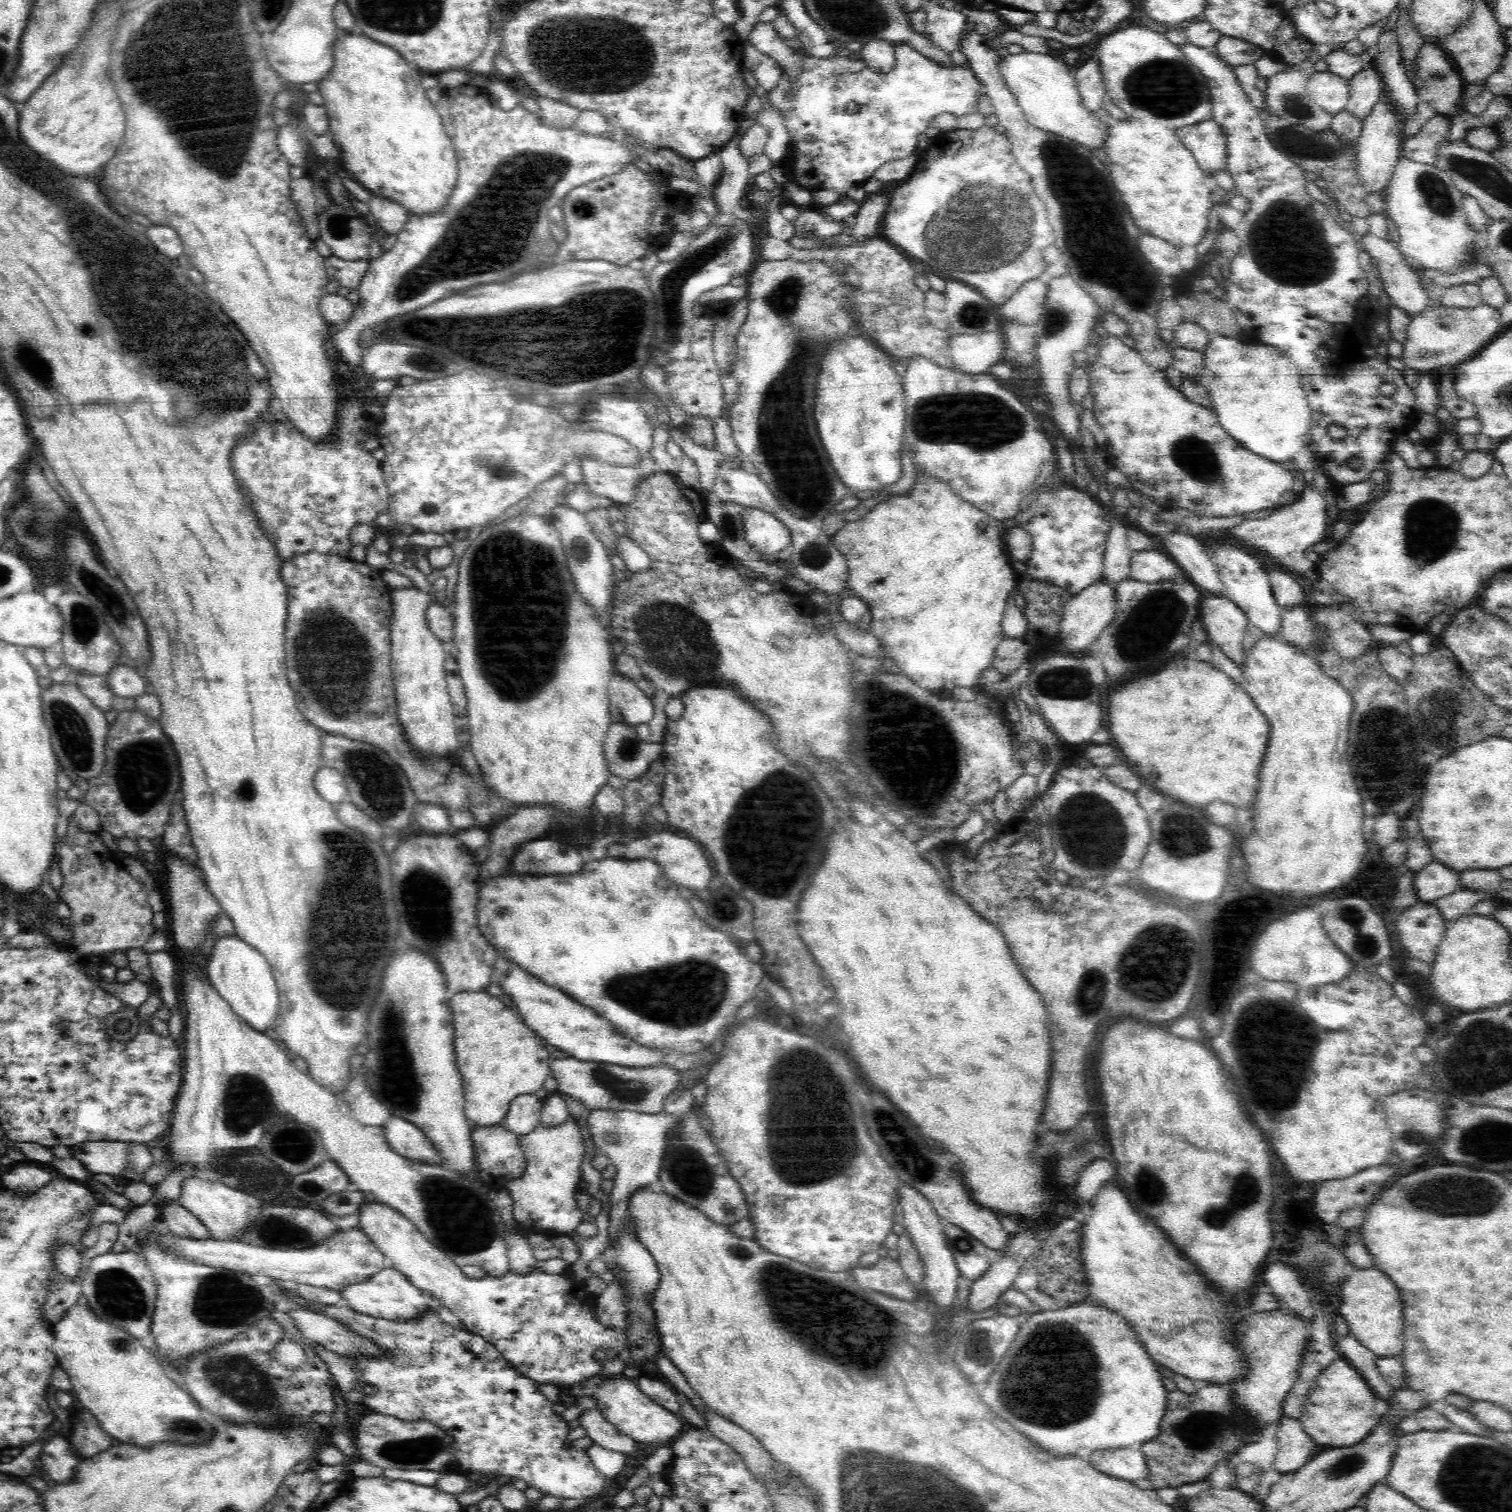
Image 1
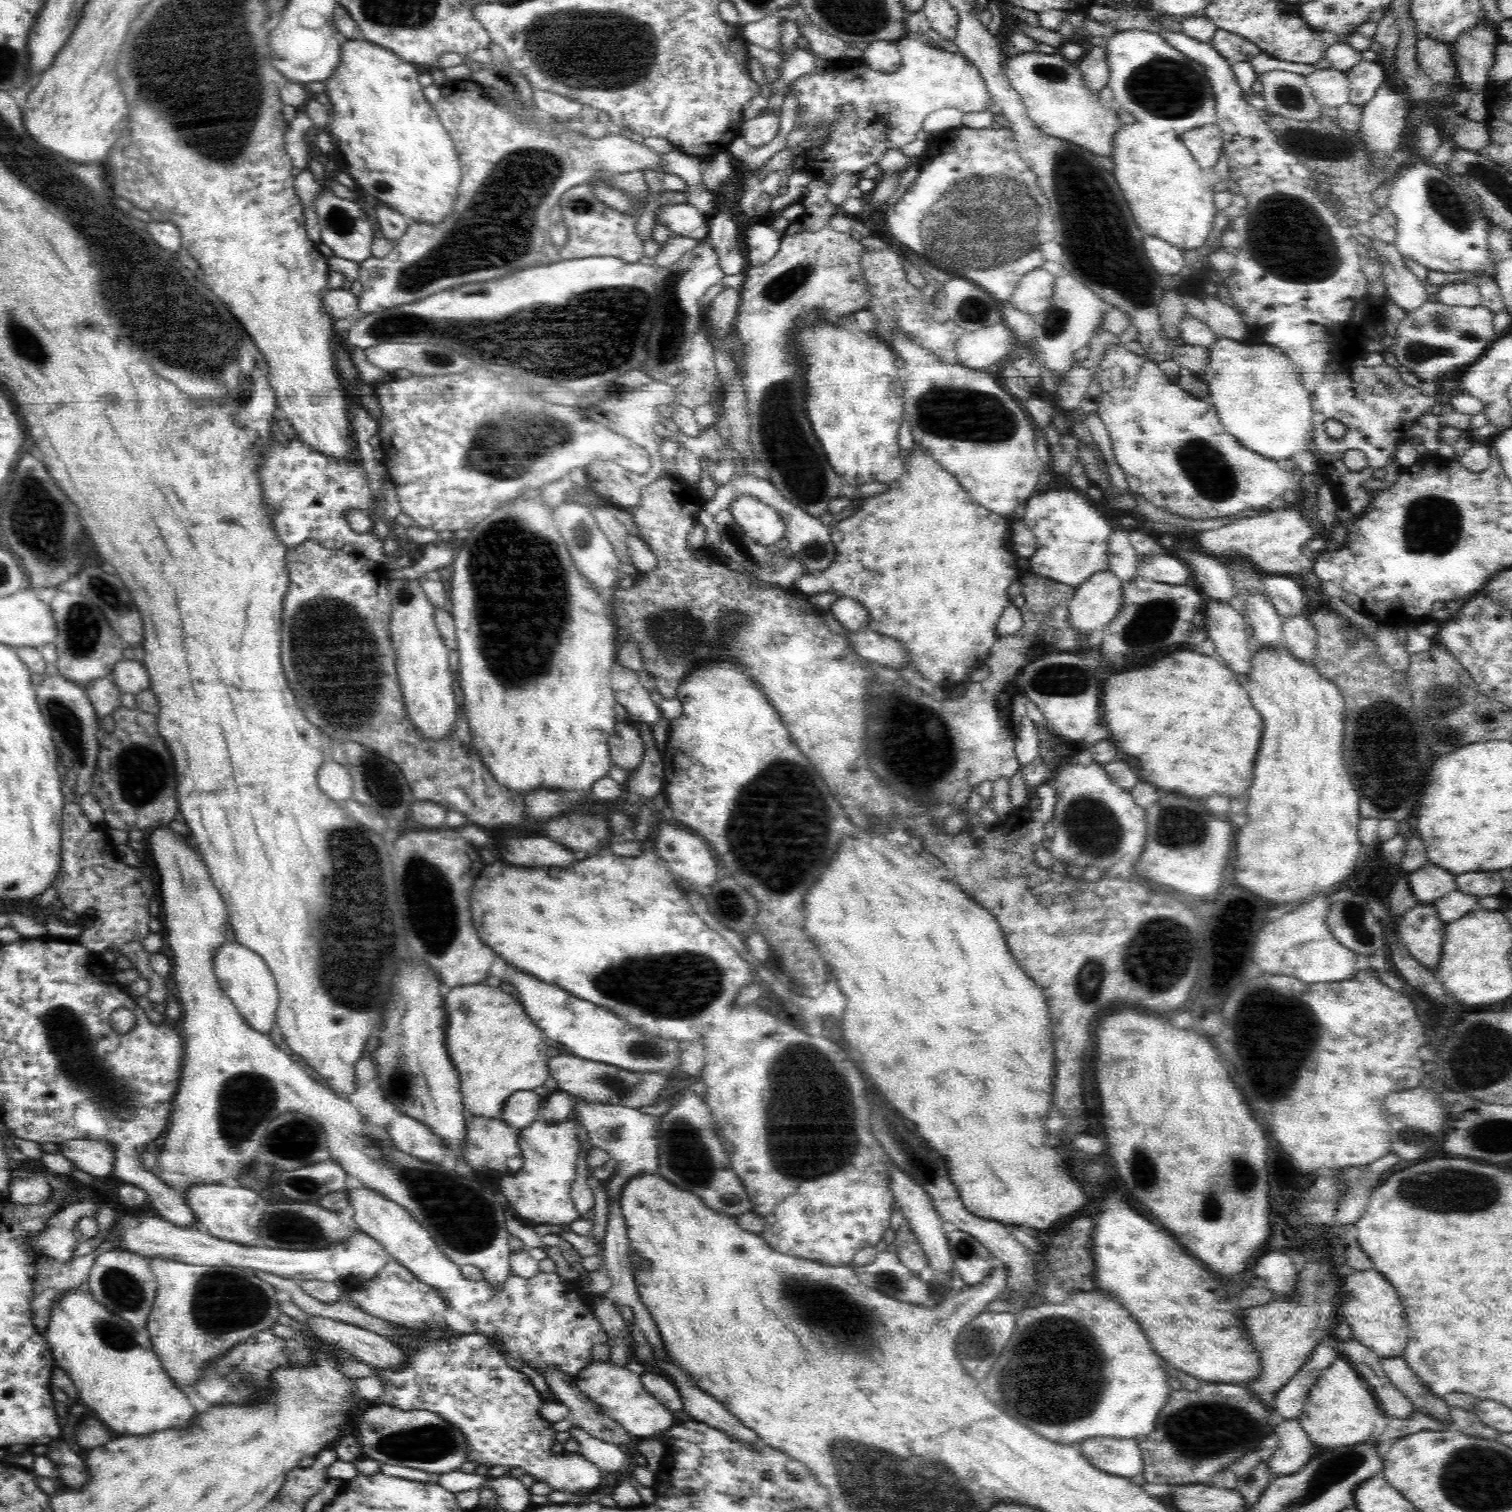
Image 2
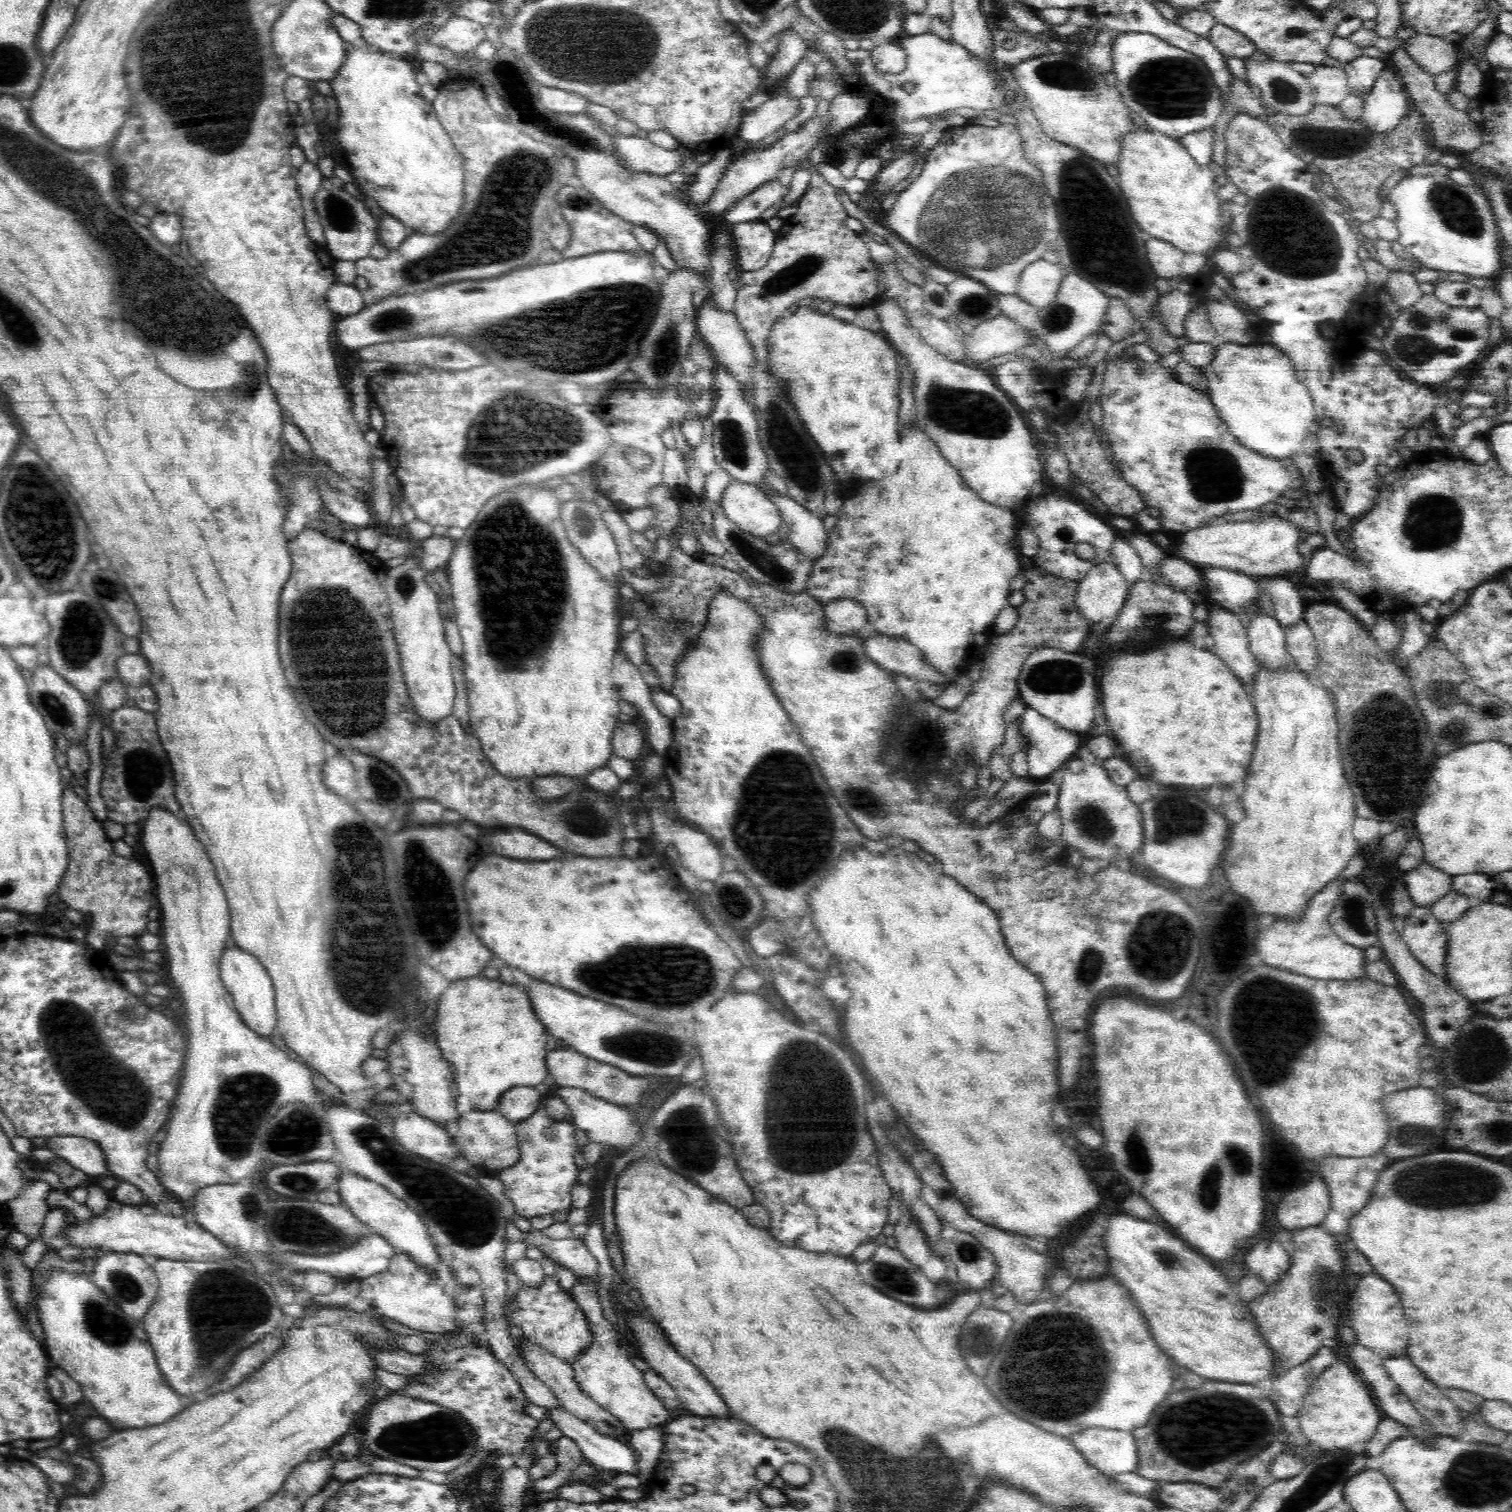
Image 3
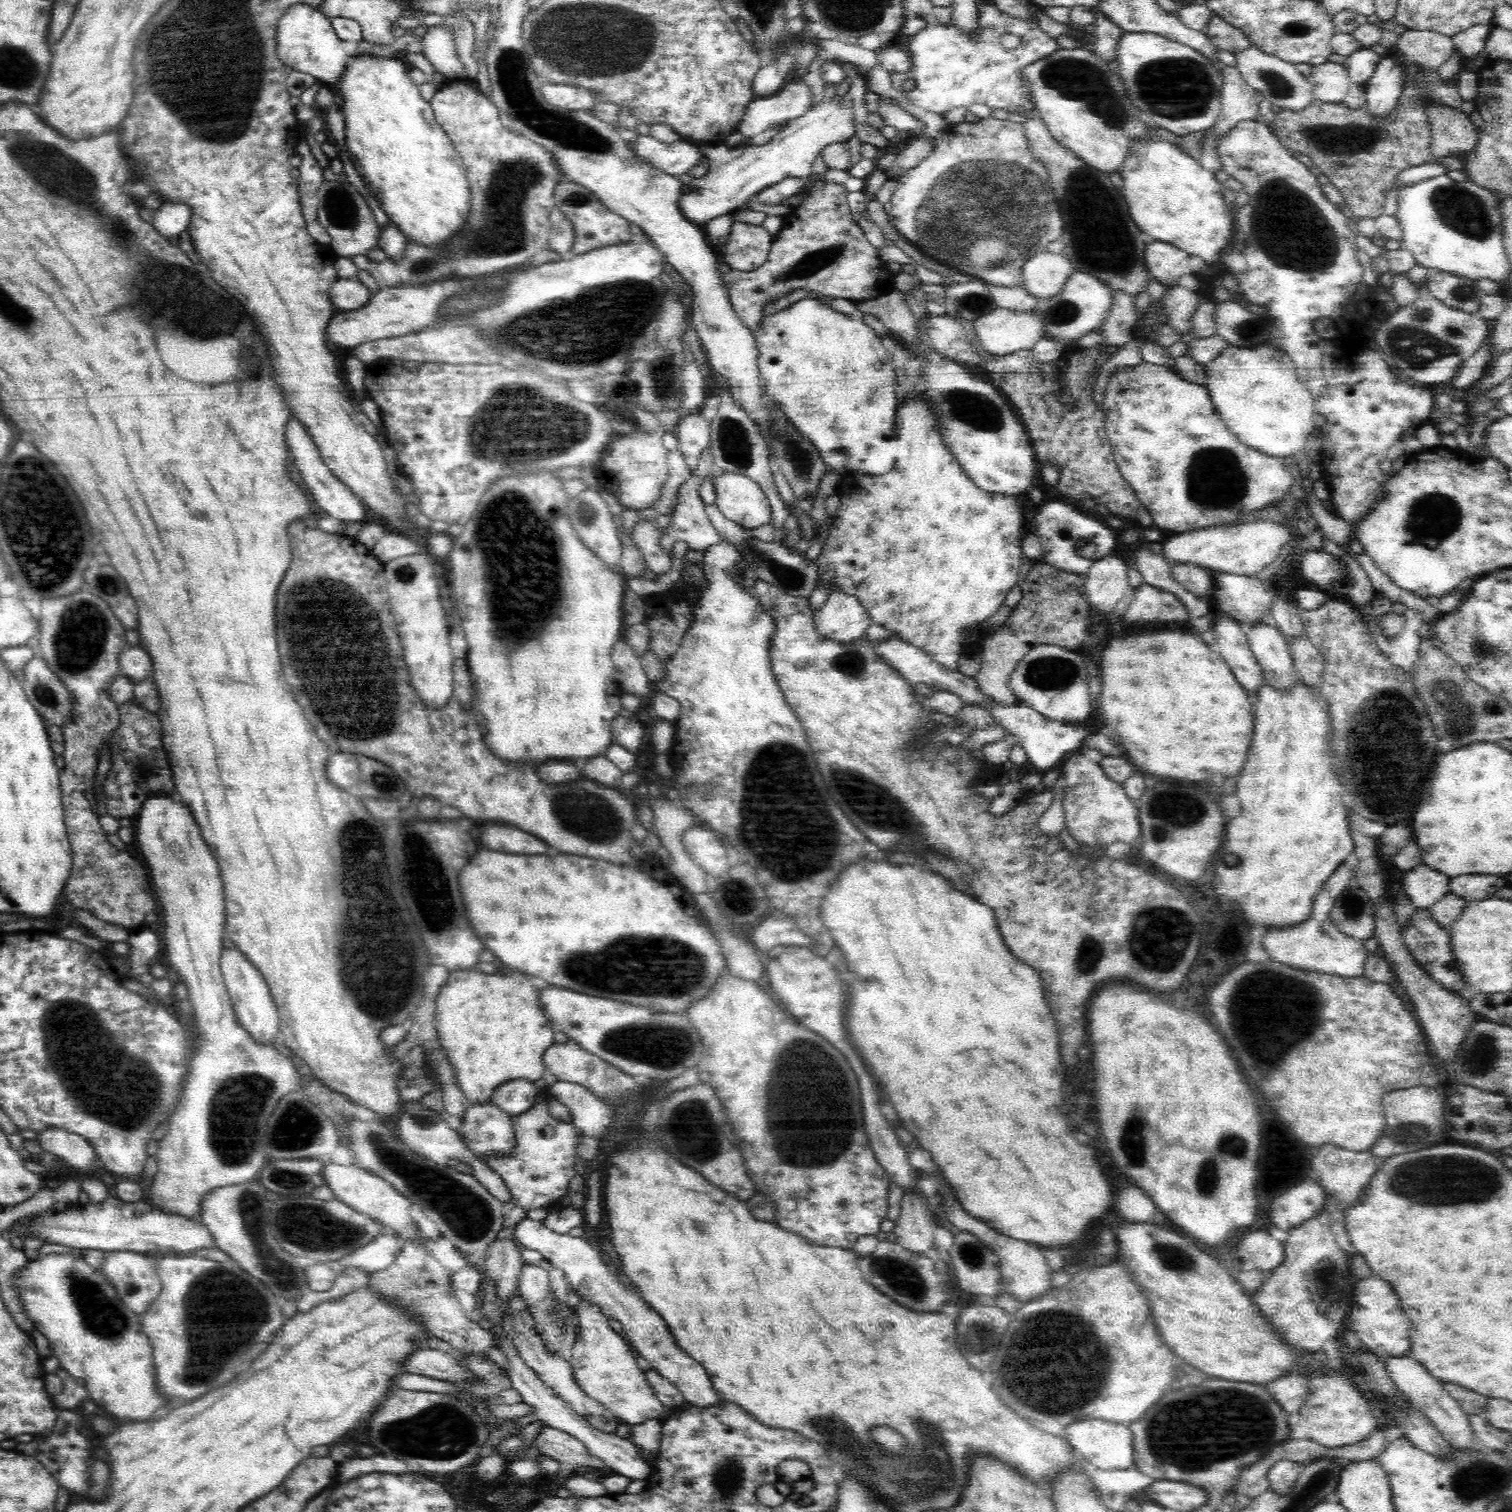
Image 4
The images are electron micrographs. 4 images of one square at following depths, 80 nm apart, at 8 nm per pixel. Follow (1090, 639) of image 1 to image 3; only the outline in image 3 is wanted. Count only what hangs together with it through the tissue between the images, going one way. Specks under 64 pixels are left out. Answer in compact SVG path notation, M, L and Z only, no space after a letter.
M1104 562L1095 565L1079 582L1075 607L1089 626L1098 624L1104 618L1120 612L1130 584L1115 564Z

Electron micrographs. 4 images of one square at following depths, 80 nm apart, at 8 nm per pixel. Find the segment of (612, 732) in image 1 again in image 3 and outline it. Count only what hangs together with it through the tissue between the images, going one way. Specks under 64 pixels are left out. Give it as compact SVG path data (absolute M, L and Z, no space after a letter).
M621 718L616 725L611 740L612 754L634 761L640 756L644 744L645 740L638 726L628 719Z

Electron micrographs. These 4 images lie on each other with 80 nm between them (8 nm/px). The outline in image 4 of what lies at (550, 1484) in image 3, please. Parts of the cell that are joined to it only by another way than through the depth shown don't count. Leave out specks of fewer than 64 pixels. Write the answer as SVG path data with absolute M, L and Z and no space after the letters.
M547 1424L532 1446L536 1446L542 1455L550 1456L559 1462L558 1473L562 1478L573 1474L579 1466L608 1469L607 1464L592 1456L576 1436Z

